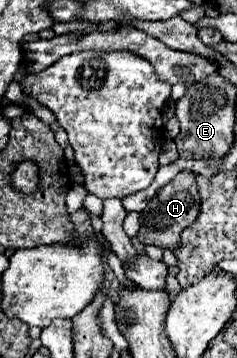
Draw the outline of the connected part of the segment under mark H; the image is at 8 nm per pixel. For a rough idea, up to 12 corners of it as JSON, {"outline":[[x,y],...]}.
{"outline":[[181,171],[141,215],[137,239],[175,253],[199,215],[197,173]]}

